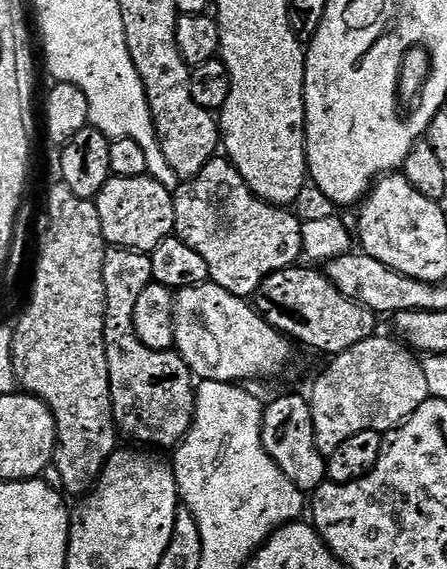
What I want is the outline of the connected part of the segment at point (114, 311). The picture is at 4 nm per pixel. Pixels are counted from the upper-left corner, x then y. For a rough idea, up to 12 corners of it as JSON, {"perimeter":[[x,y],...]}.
{"perimeter":[[106,247],[105,353],[113,421],[173,450],[197,410],[180,352],[139,342],[150,253]]}

